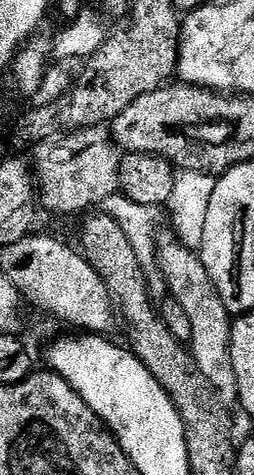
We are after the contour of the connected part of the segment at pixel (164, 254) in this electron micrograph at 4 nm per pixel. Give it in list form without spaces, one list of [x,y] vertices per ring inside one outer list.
[[[175,239],[161,244],[158,249],[158,265],[160,273],[168,280],[171,300],[182,307],[189,320],[190,339],[187,344],[194,363],[198,363],[198,371],[206,375],[206,383],[216,393],[216,398],[225,406],[237,404],[238,379],[234,375],[234,363],[230,359],[230,335],[232,334],[233,318],[227,307],[222,303],[206,267],[200,262],[199,256],[193,250],[181,245]]]

